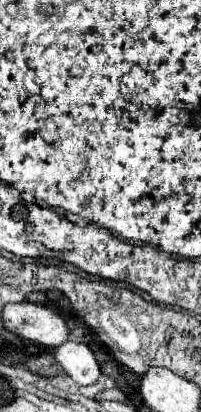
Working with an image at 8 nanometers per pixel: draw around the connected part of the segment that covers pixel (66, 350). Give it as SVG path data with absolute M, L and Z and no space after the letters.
M69 340L55 348L55 358L79 386L91 386L101 376L101 368L95 360L95 354L87 344L77 344Z

